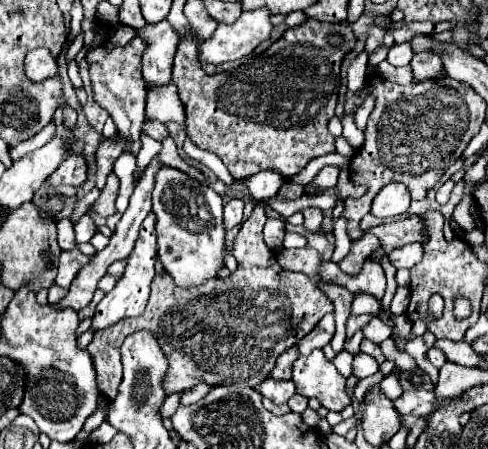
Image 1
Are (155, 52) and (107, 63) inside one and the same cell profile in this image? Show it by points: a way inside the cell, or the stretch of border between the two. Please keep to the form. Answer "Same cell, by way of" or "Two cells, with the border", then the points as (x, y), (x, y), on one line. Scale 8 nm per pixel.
Two cells, with the border (136, 35), (144, 39), (144, 41), (146, 42), (146, 48), (144, 49), (144, 54), (142, 55), (142, 77), (144, 78), (146, 85)

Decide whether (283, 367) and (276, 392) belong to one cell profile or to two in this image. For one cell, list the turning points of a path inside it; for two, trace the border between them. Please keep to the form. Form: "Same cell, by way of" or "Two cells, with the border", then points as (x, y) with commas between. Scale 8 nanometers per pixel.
Two cells, with the border (270, 377), (274, 378), (275, 380), (287, 381), (292, 379)

